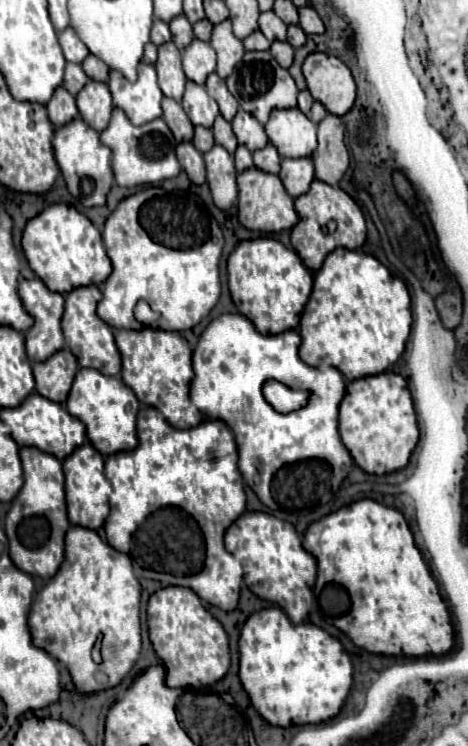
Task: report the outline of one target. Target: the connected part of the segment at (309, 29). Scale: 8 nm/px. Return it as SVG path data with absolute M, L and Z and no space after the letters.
M311 6L299 8L299 26L301 26L307 34L323 34L323 32L325 32L323 20L319 18L319 14L317 14Z

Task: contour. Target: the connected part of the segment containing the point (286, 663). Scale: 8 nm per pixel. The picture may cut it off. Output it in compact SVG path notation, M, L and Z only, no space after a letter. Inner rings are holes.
M277 606L247 618L239 638L239 676L253 708L273 726L289 728L335 718L353 682L351 658L337 638L319 626L293 624Z

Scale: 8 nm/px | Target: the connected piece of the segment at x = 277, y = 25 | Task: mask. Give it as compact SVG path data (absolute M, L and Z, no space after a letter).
M263 12L259 18L259 30L267 40L287 40L287 26L275 12Z

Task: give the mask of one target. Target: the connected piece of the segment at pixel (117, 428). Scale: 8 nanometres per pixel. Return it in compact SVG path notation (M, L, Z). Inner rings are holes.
M79 368L67 398L67 410L85 424L89 442L93 444L95 450L101 450L103 456L131 452L137 448L135 418L139 402L133 390L129 390L129 386L125 386L123 380L115 376L103 376L99 370L93 368Z

